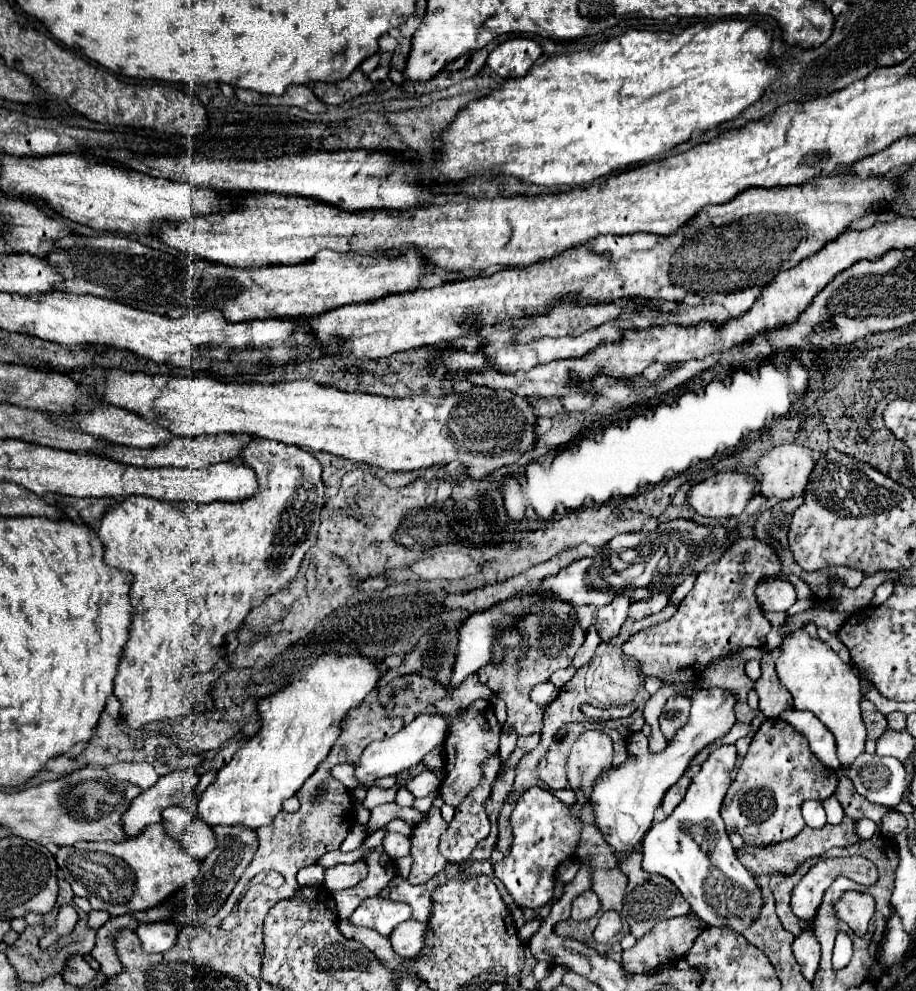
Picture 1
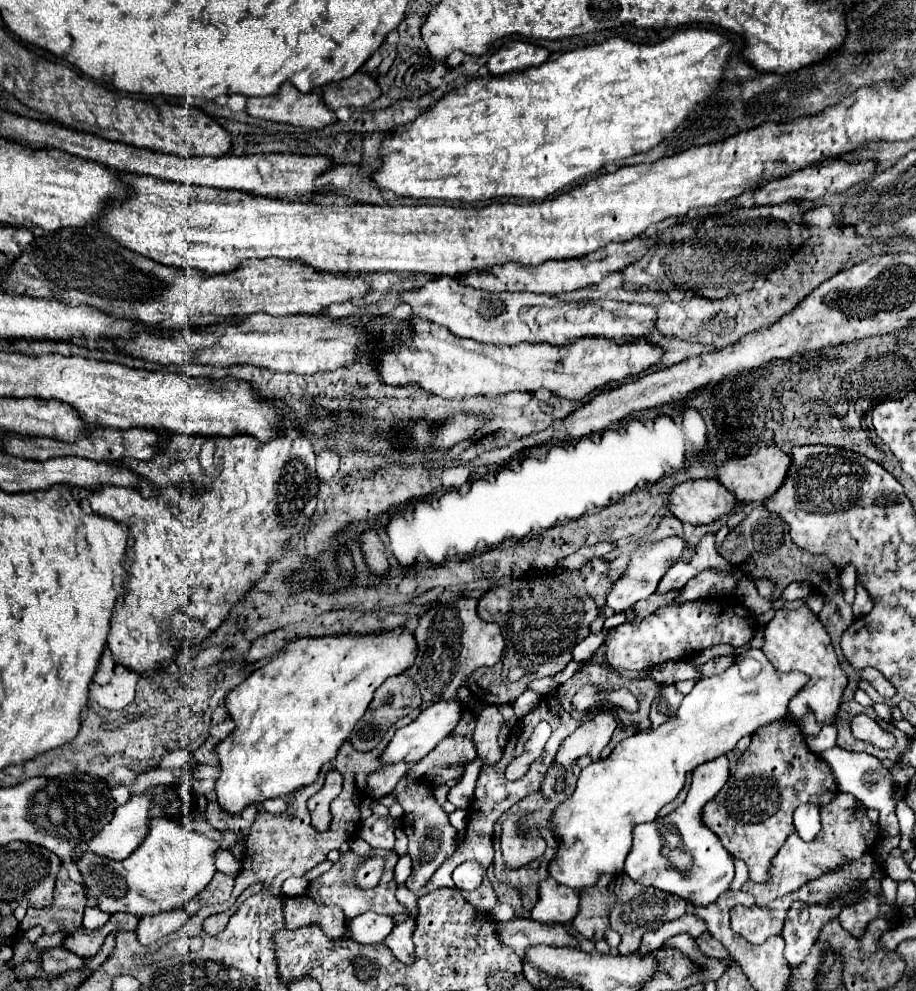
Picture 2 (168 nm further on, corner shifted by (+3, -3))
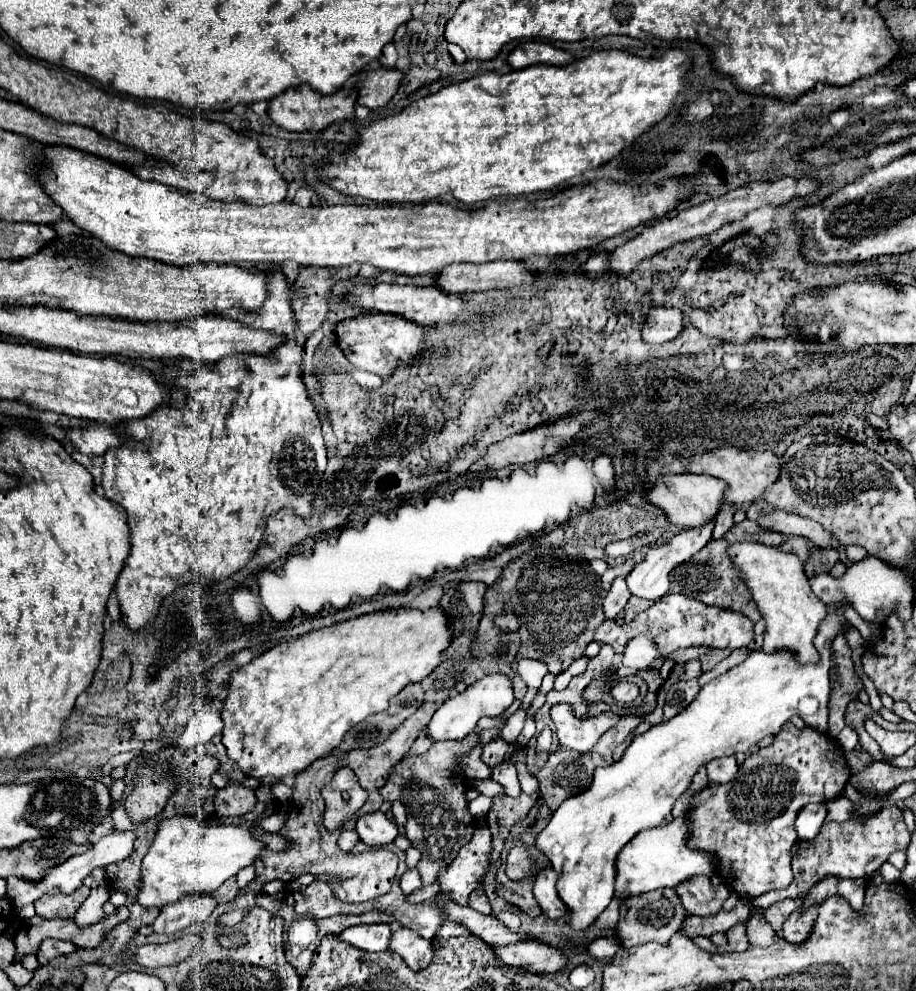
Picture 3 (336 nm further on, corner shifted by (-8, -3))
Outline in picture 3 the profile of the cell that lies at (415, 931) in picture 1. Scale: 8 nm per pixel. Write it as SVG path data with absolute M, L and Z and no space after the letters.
M399 928L393 932L389 948L397 952L411 970L423 970L433 958L433 944L431 940L421 938L415 930Z

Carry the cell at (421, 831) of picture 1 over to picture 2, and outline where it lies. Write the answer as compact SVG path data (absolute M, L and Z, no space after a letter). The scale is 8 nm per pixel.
M402 778L398 782L398 786L394 788L394 794L396 794L398 802L404 806L402 822L404 822L404 832L408 834L408 840L410 840L408 842L408 854L414 862L412 876L406 880L406 886L410 890L420 890L430 880L430 876L440 868L440 864L454 854L456 828L450 824L448 814L436 802L430 782L424 782L424 780L410 782L410 780Z

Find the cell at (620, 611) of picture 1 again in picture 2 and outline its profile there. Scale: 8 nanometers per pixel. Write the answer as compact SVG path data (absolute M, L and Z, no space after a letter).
M666 538L660 542L650 542L642 548L638 548L636 552L632 552L630 556L630 564L624 572L624 576L614 584L614 588L610 590L608 598L606 598L606 606L610 606L616 614L622 610L628 610L630 606L634 606L638 600L648 598L650 594L654 594L658 580L666 574L666 566L670 560L676 560L680 556L684 548L684 540L682 538Z

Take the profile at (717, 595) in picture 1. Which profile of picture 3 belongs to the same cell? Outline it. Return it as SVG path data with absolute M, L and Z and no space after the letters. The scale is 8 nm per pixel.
M669 594L663 600L655 602L645 612L637 614L629 624L619 626L615 620L605 620L599 630L595 630L595 642L609 644L617 654L621 654L631 638L637 634L649 634L661 656L667 658L677 648L689 648L689 646L709 646L709 648L745 648L753 640L753 622L745 618L741 612L723 610L717 606L707 606L703 602L697 602L695 598L687 598L683 594Z

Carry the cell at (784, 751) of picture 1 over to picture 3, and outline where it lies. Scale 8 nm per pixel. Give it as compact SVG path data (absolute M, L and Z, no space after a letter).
M791 722L783 724L783 730L775 736L775 742L759 752L753 752L739 766L735 778L727 784L709 784L703 788L691 802L691 810L687 812L687 822L691 826L689 846L695 850L703 850L715 856L715 874L721 882L733 890L741 900L757 898L769 890L785 888L793 880L791 872L791 848L797 840L795 818L797 812L809 802L829 802L841 796L851 770L847 770L847 760L839 742L815 728L805 726L797 730Z

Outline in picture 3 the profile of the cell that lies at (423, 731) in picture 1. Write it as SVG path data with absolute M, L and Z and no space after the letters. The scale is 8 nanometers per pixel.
M505 674L483 676L475 684L467 686L465 692L457 694L455 698L445 700L439 706L439 710L433 714L431 722L427 724L427 734L435 742L439 742L439 740L461 740L461 738L465 738L467 734L471 734L475 730L479 718L483 718L483 716L489 716L489 718L501 716L513 704L513 700L515 700L513 688L511 688L511 682Z

